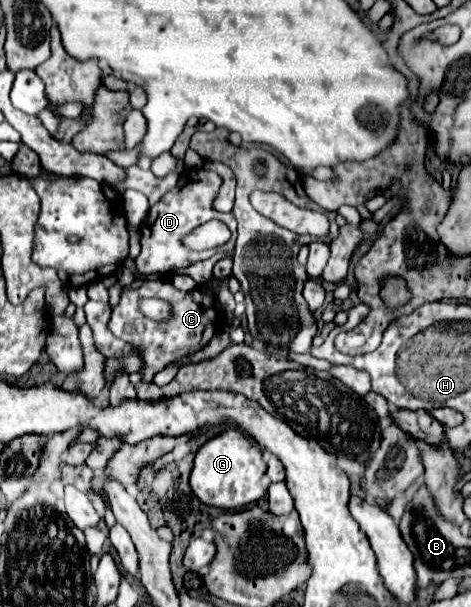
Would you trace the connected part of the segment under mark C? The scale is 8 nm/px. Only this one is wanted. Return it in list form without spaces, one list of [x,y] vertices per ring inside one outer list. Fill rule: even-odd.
[[[146,280],[142,288],[138,290],[122,290],[120,302],[116,308],[112,308],[112,316],[110,316],[110,332],[128,342],[130,346],[134,346],[138,350],[138,356],[142,360],[142,384],[150,384],[152,378],[174,358],[182,356],[182,354],[190,354],[196,352],[200,348],[204,348],[210,338],[218,332],[218,328],[224,324],[224,314],[222,314],[222,306],[218,306],[216,302],[216,318],[212,316],[212,308],[214,302],[208,300],[200,288],[192,290],[192,292],[180,292],[176,290],[170,282],[164,280]],[[144,298],[160,298],[164,302],[170,304],[170,318],[162,320],[162,322],[154,322],[150,318],[146,318],[140,310],[140,300]]]

